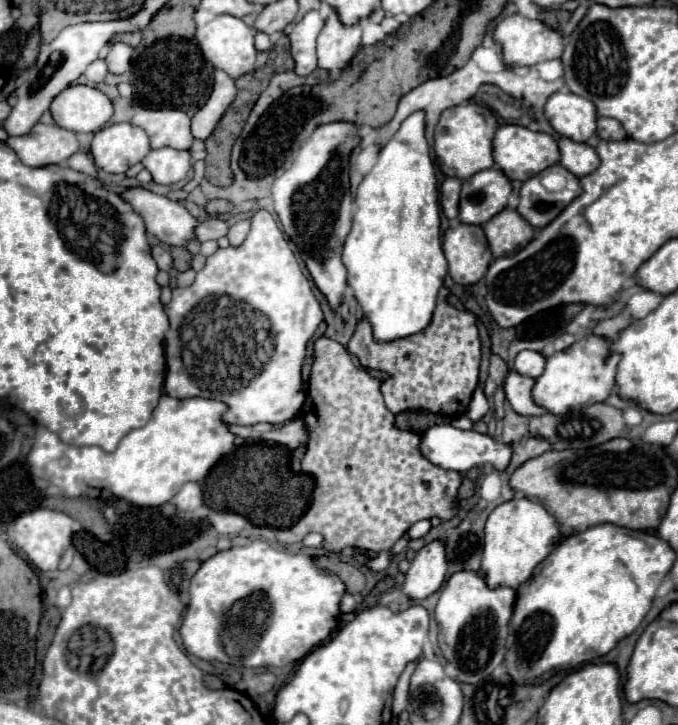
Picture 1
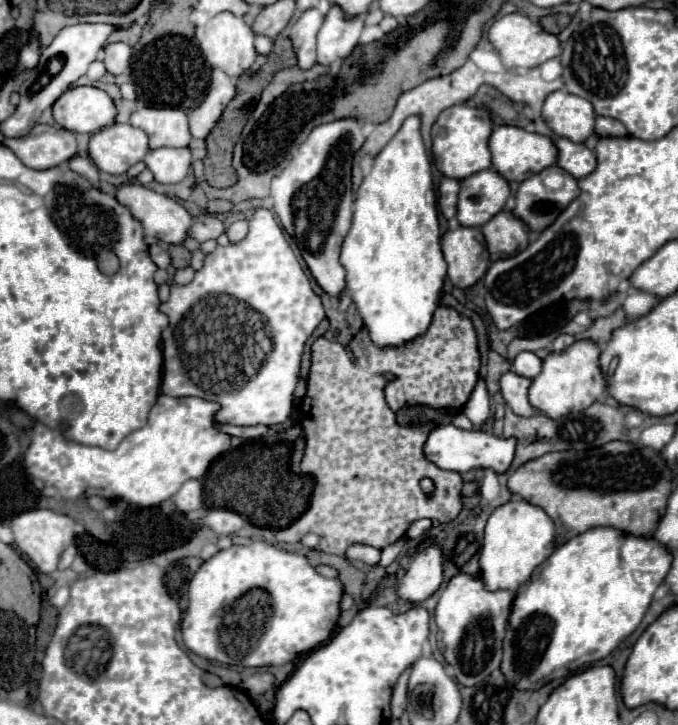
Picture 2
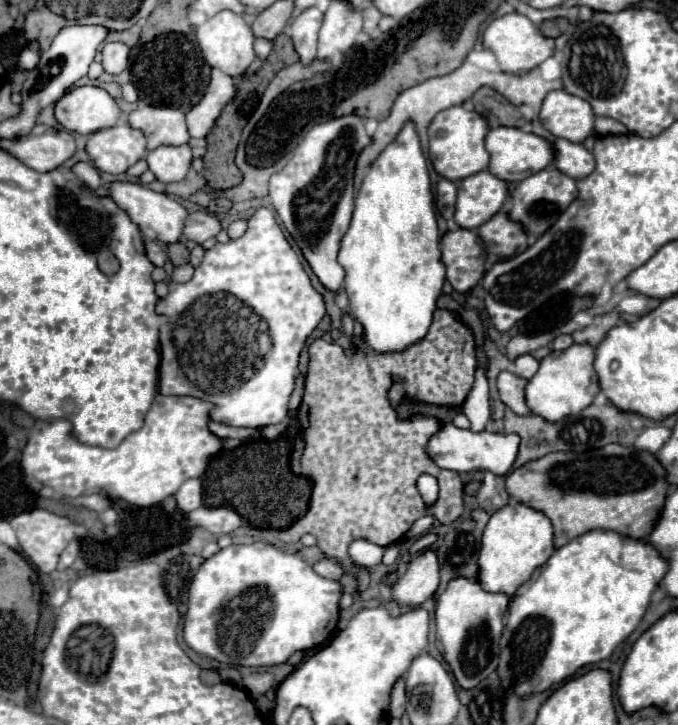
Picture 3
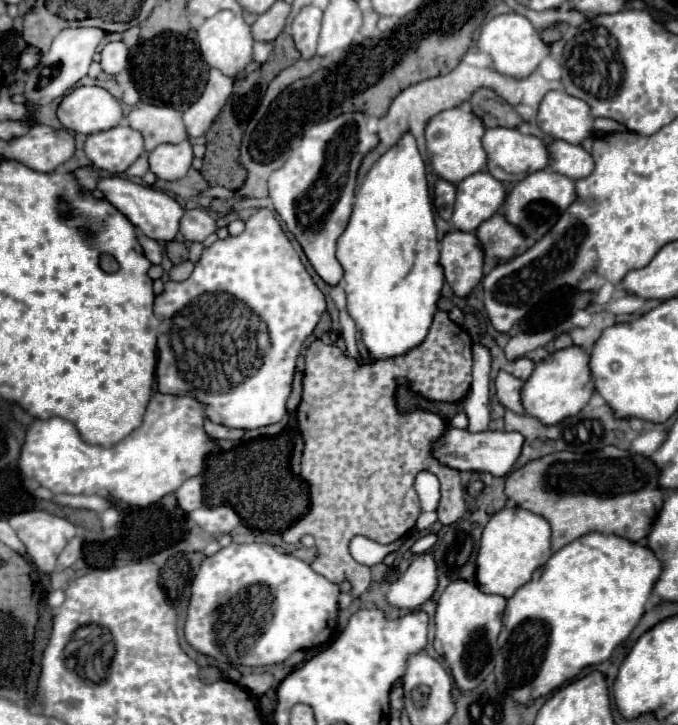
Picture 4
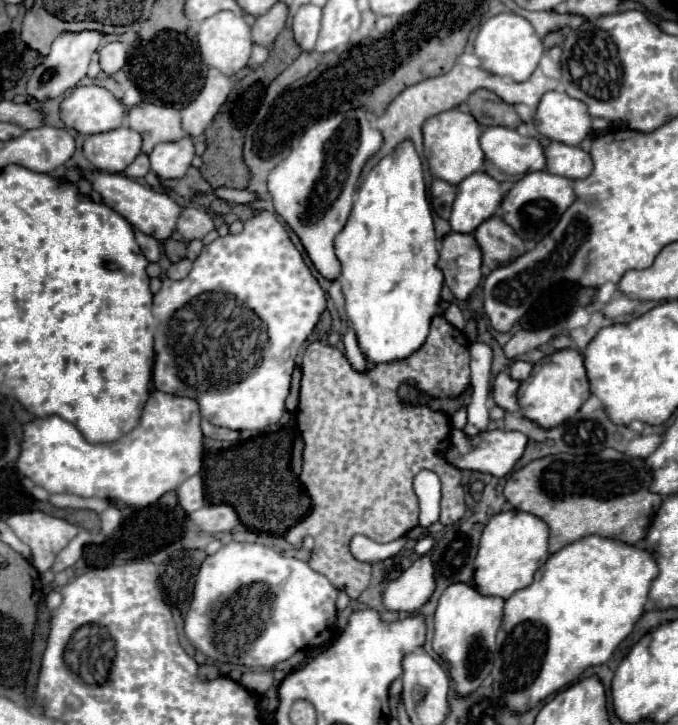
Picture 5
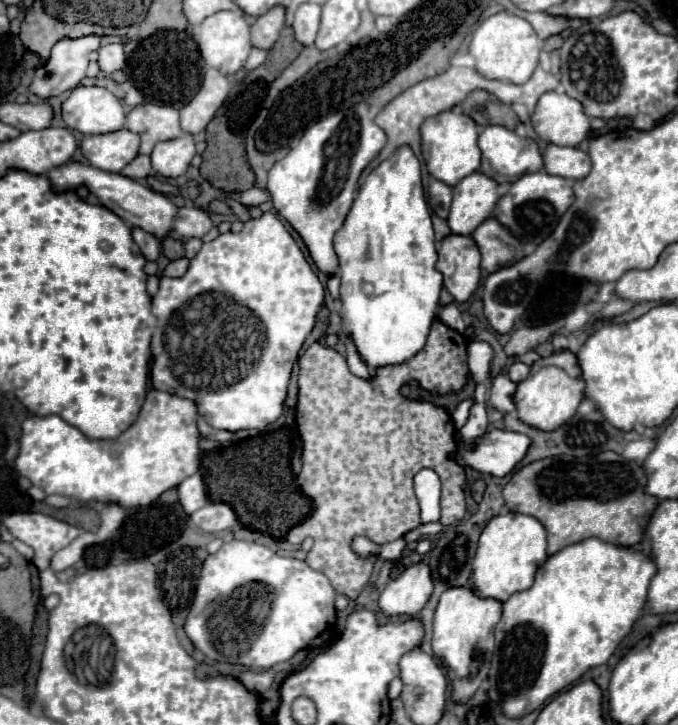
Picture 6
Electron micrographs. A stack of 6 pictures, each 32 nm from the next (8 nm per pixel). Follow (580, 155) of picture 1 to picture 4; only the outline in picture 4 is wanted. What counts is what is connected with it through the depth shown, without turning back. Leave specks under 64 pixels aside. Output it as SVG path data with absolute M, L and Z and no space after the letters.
M554 140L550 146L550 170L564 174L572 180L586 178L594 170L592 154L580 144L570 144L566 140Z

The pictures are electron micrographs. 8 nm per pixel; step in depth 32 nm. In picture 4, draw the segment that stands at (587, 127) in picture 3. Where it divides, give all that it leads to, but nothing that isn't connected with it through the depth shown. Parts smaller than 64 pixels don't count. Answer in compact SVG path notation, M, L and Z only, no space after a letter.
M554 90L554 92L548 92L540 104L540 110L538 110L538 124L544 132L548 132L550 136L554 138L560 138L560 140L566 140L570 144L580 144L586 136L592 134L592 124L594 124L594 116L590 114L590 106L576 98L576 96L570 96L562 90Z

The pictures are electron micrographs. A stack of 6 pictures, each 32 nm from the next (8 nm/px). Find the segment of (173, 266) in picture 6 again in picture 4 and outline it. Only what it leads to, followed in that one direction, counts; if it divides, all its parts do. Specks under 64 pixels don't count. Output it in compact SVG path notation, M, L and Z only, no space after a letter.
M182 262L182 264L178 264L178 266L172 268L172 272L170 272L170 280L176 280L176 282L188 280L190 274L192 274L192 270L194 270L194 264L192 264L192 262Z

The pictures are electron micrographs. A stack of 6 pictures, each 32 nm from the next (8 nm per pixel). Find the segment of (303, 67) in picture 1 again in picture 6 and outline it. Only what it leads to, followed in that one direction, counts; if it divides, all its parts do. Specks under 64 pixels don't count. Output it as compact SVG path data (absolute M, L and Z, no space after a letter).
M302 4L292 22L294 36L302 46L312 46L320 28L320 6L318 4Z

